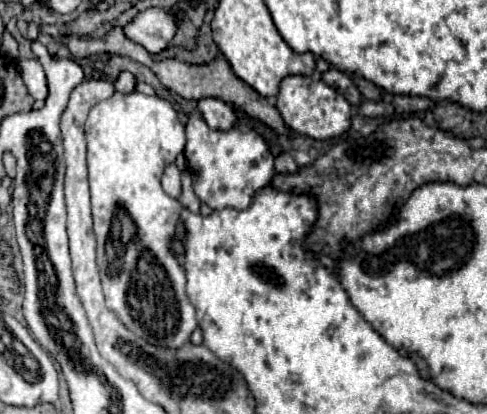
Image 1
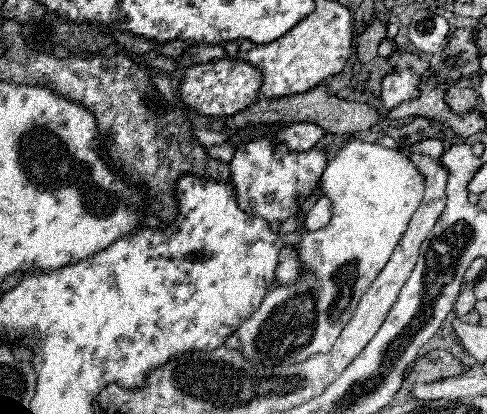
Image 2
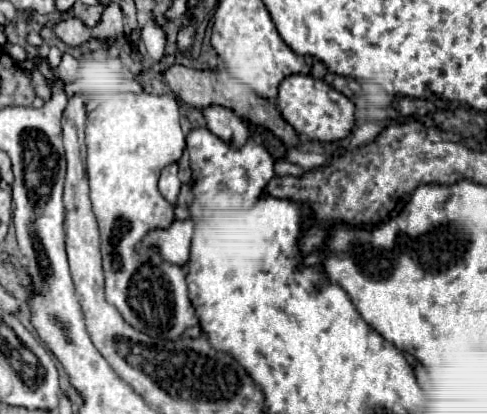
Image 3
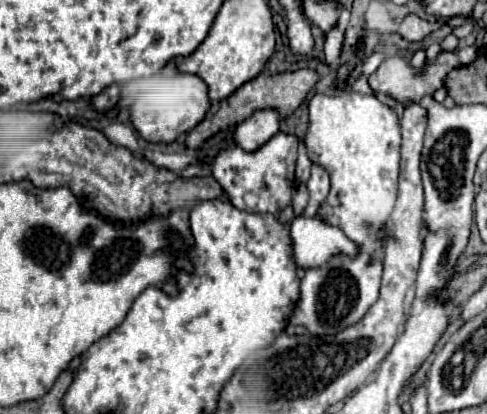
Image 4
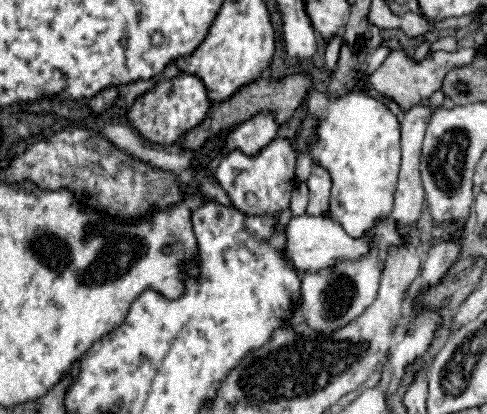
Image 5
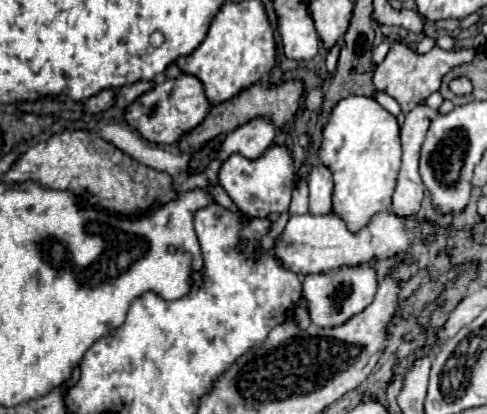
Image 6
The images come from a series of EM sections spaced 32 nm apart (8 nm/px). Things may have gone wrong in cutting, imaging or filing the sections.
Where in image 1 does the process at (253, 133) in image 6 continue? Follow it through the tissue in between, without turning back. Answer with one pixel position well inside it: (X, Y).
(216, 113)

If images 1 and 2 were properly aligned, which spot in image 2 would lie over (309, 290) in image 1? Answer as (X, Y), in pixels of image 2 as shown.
(148, 254)

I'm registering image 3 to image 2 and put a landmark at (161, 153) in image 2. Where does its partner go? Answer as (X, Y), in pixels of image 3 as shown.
(340, 192)

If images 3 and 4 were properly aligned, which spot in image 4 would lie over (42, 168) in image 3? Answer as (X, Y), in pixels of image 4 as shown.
(444, 168)

